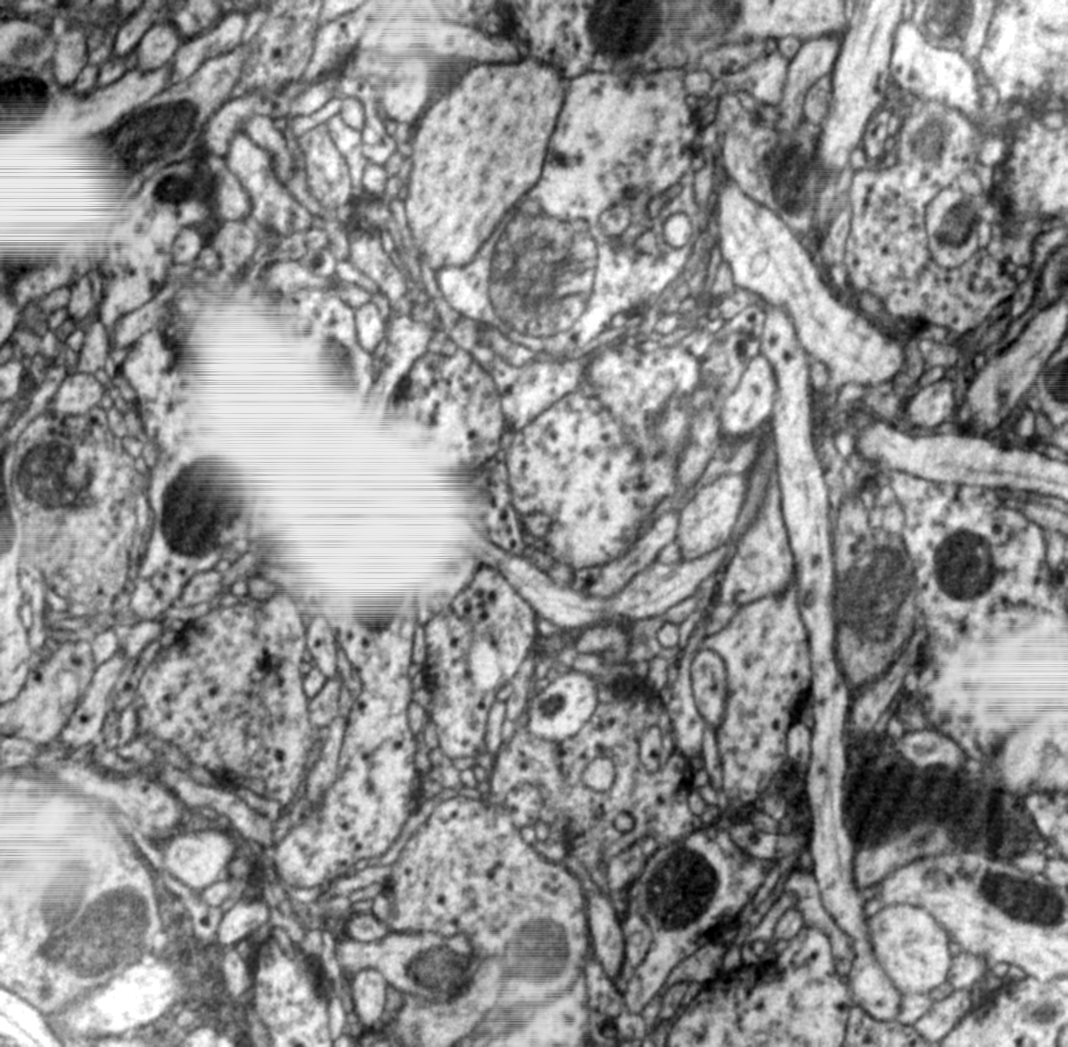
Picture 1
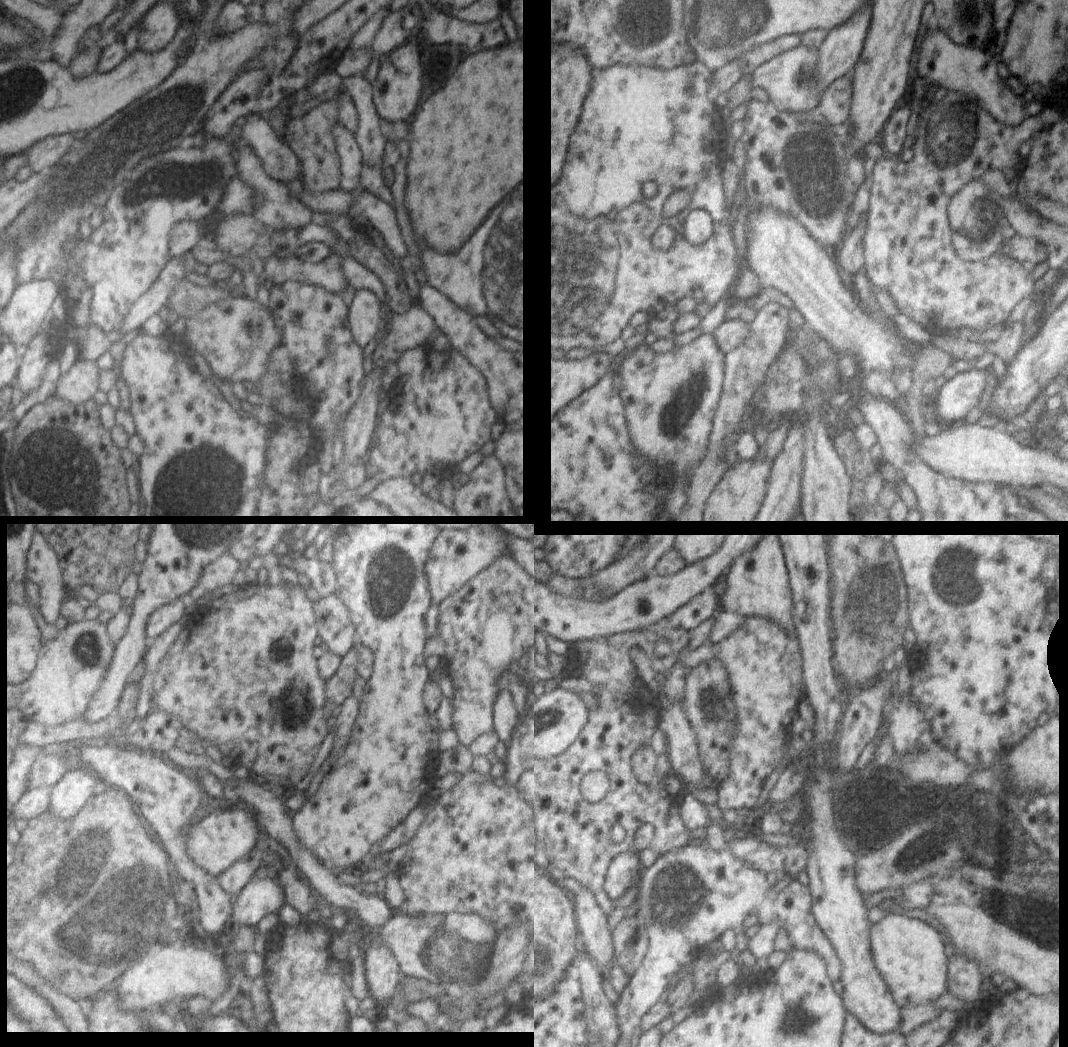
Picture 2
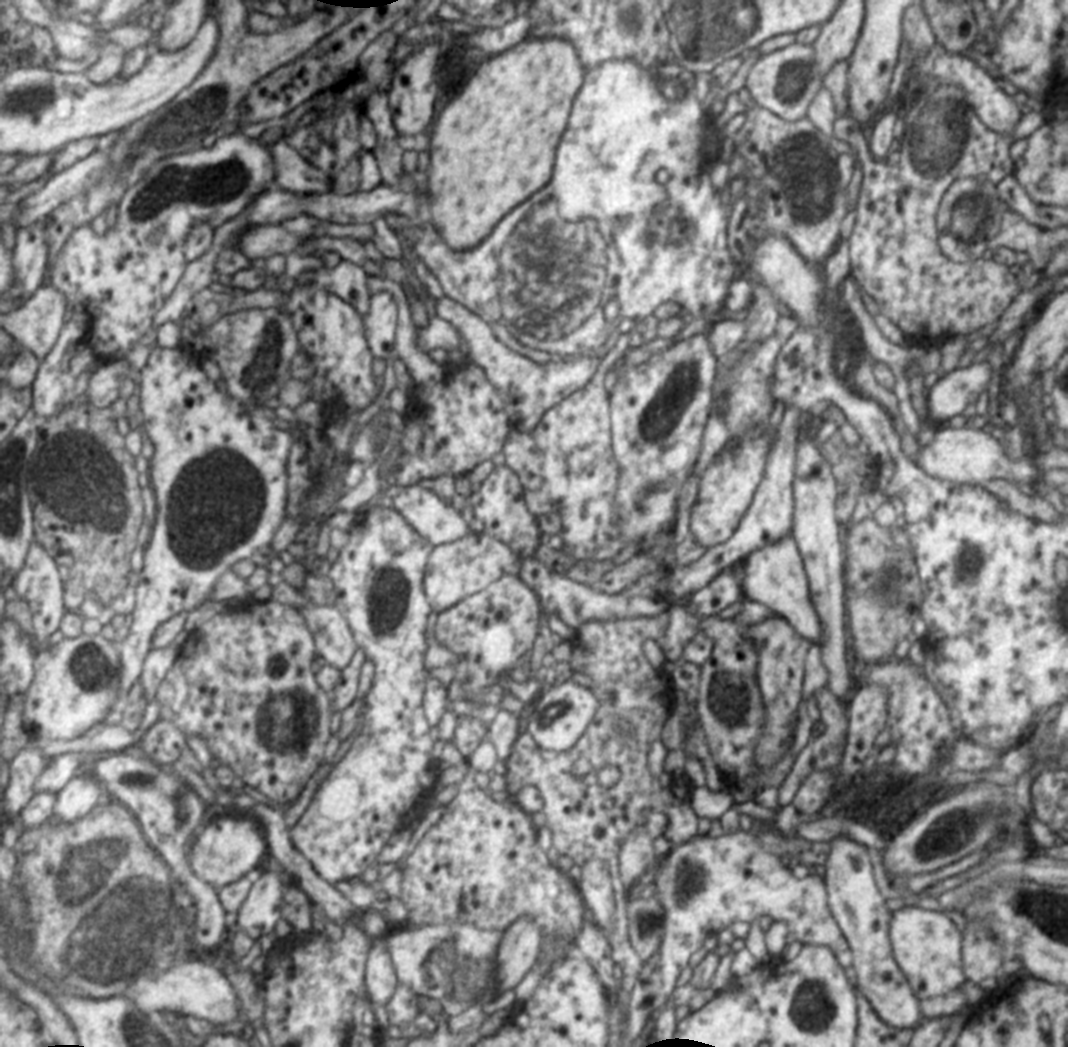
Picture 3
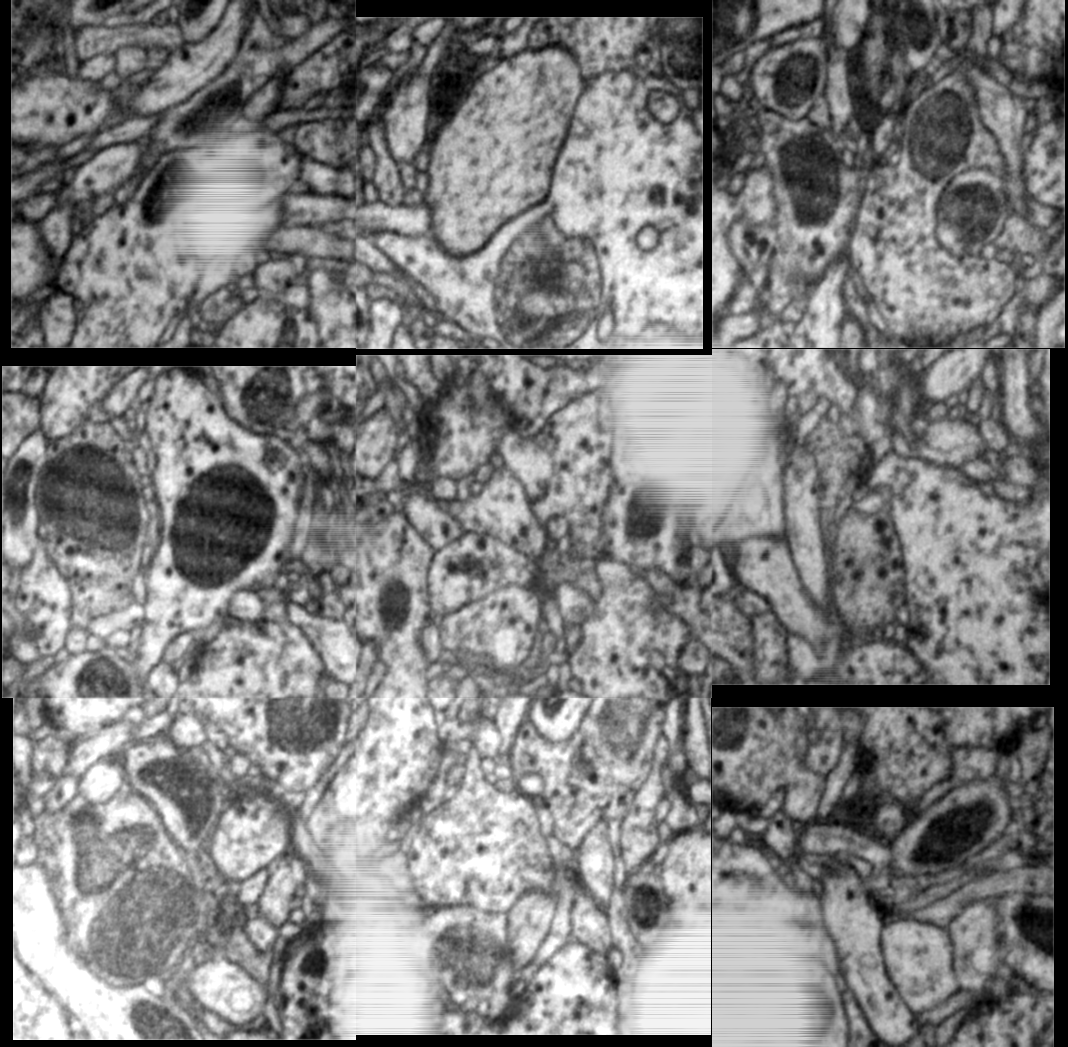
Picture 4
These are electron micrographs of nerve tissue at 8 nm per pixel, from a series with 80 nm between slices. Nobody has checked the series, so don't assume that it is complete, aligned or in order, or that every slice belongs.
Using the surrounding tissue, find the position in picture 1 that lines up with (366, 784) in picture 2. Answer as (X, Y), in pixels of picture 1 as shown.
(359, 799)

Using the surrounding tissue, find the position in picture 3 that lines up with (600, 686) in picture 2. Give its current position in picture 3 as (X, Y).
(610, 675)

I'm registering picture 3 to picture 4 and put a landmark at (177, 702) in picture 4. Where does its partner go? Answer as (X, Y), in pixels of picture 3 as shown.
(165, 709)

